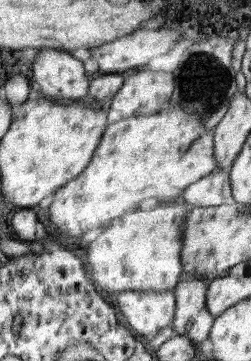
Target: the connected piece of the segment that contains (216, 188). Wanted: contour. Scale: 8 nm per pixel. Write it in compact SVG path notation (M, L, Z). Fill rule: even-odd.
M216 168L183 190L182 200L190 207L220 206L233 201L229 173Z

